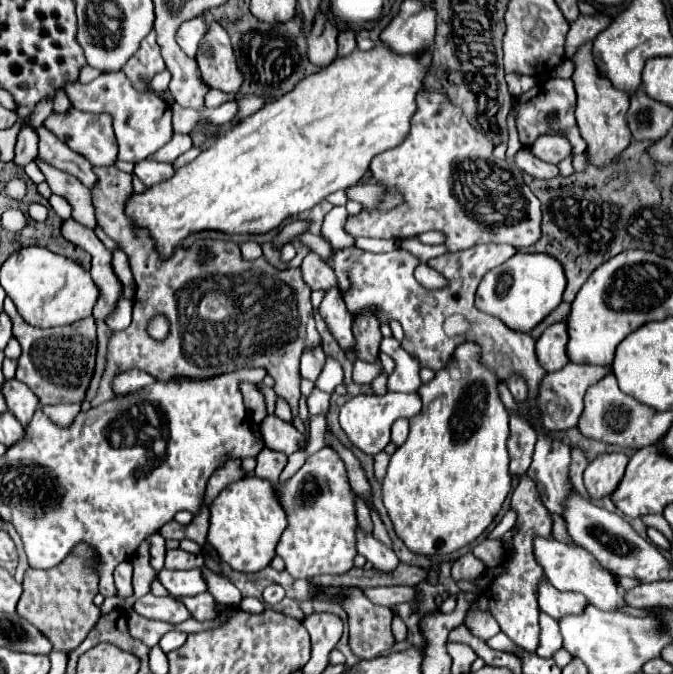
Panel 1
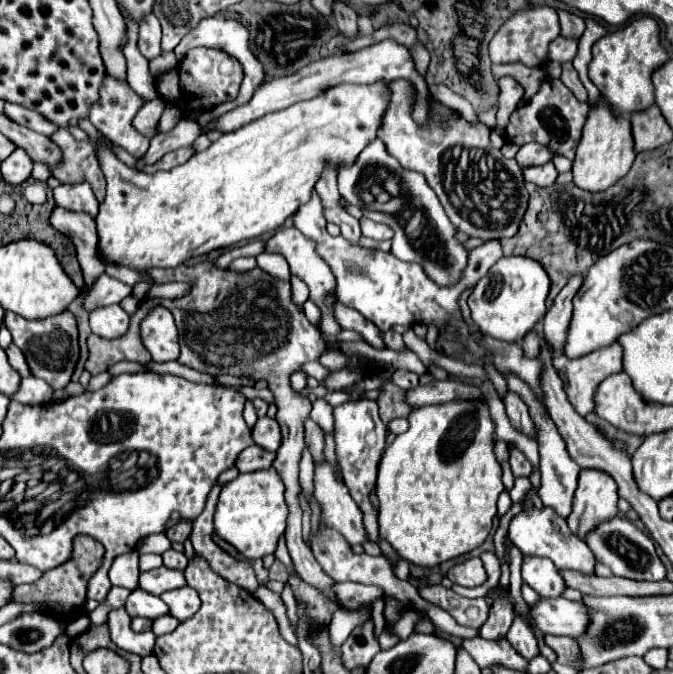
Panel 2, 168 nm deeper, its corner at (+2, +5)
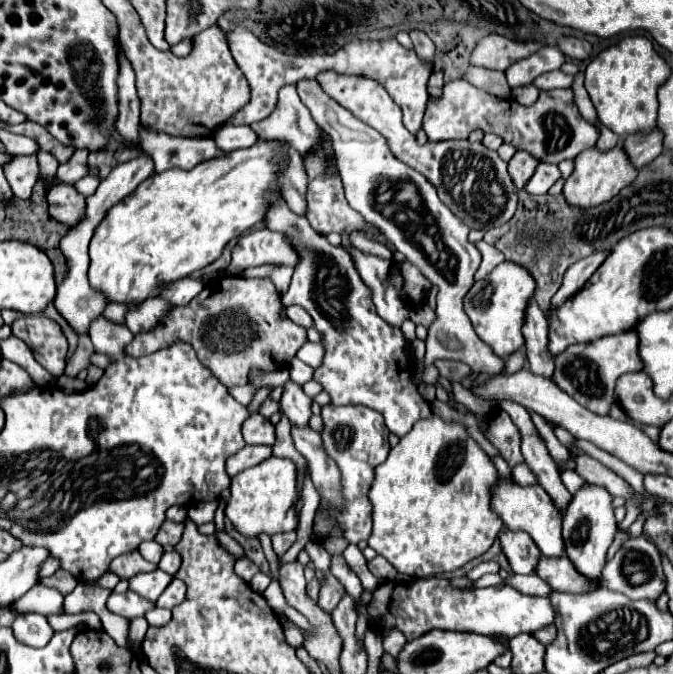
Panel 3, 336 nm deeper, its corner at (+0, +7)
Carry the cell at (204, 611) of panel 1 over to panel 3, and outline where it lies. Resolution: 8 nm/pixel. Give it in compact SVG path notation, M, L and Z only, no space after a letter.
M173 577L173 581L167 585L167 589L161 593L161 597L155 601L157 607L167 607L173 609L175 605L179 605L185 599L185 583L181 583L177 577Z

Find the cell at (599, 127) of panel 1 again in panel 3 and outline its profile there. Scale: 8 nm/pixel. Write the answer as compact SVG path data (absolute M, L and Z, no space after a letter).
M617 145L615 149L611 149L607 153L601 153L593 147L593 149L583 151L575 159L575 171L565 181L563 195L565 195L565 201L569 205L579 207L579 209L589 209L589 207L597 207L601 203L609 201L611 197L615 197L625 185L631 185L635 181L635 177L637 177L637 169L629 163L621 145Z

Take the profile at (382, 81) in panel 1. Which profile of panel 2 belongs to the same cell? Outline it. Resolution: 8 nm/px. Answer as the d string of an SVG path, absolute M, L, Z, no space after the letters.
M389 83L331 87L321 91L315 99L299 101L283 111L275 111L247 123L237 131L223 133L205 151L195 153L187 163L165 173L149 175L139 169L131 169L119 161L107 139L105 143L97 143L95 153L103 175L107 177L107 197L99 205L99 215L95 219L103 257L143 271L149 267L177 267L189 257L277 231L287 217L307 203L327 165L333 169L343 165L349 167L355 163L363 147L367 147L371 139L377 139L383 111L387 111L387 95L391 95L387 87Z

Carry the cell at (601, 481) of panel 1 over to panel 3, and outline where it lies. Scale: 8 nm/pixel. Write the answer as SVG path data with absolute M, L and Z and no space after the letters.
M585 485L579 489L579 493L573 495L573 501L569 503L565 515L563 515L563 541L565 541L565 555L575 565L577 573L585 575L589 581L599 581L601 571L605 567L607 549L613 543L613 537L617 533L615 515L611 507L611 493L597 485Z

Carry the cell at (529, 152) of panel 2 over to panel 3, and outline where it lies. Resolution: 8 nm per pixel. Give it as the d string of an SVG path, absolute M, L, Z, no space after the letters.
M517 151L509 159L507 169L509 169L509 175L513 177L513 185L517 185L517 191L521 191L525 187L525 183L531 179L535 167L537 167L537 159L529 157L529 153L525 153L525 151Z

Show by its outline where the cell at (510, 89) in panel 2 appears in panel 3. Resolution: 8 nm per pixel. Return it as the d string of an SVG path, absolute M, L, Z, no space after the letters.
M541 47L531 57L521 59L513 63L509 69L505 69L505 77L509 87L523 87L533 83L535 77L555 71L565 63L565 55L557 47Z

